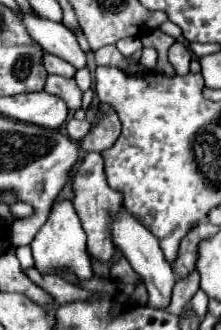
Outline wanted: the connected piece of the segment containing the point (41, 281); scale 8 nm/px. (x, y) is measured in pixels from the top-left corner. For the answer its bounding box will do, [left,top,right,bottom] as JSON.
[23,267,92,304]

